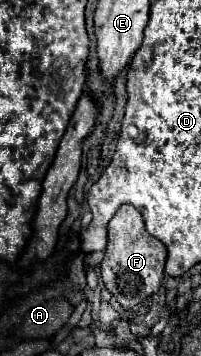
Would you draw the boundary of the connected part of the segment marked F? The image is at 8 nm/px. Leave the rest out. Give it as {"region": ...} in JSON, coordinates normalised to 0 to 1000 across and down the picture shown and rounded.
{"region":[[[657,573],[597,579],[597,590],[537,629],[537,691],[498,747],[527,815],[617,865],[697,860],[736,831],[786,820],[816,787],[816,742],[826,742],[826,691],[726,652],[706,601]]]}

